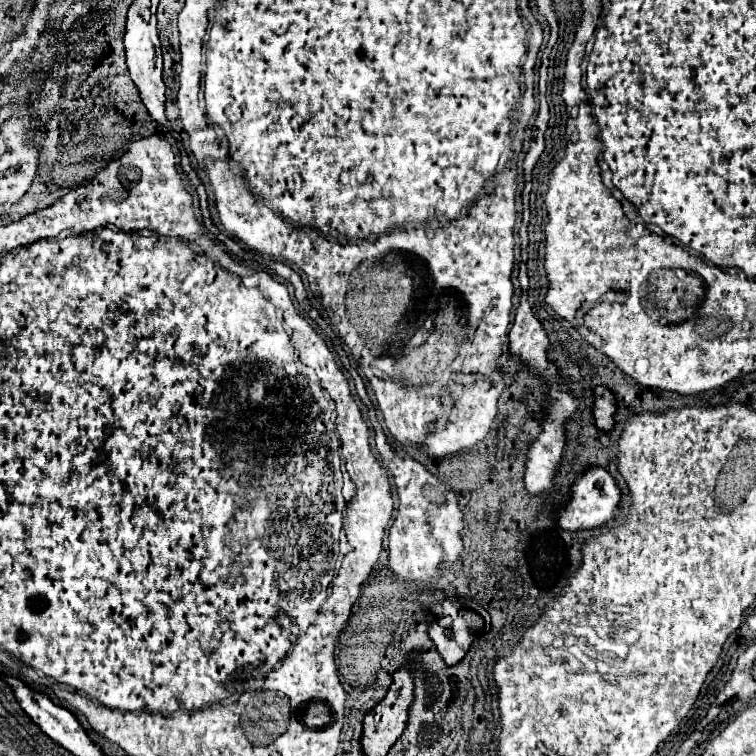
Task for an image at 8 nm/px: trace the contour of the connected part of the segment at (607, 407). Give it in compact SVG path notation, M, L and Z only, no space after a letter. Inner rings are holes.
M605 386L593 388L595 404L593 404L593 420L595 426L603 432L609 432L613 428L613 414L615 414L615 396Z

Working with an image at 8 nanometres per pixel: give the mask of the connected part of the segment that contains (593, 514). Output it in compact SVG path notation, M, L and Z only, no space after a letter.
M589 466L583 474L579 474L575 478L575 482L569 488L571 492L571 500L567 504L563 504L555 516L555 522L559 526L563 526L565 530L593 530L593 528L601 528L605 526L619 508L619 500L621 500L621 490L617 488L615 480L611 478L611 474L607 470L603 470L601 466Z

